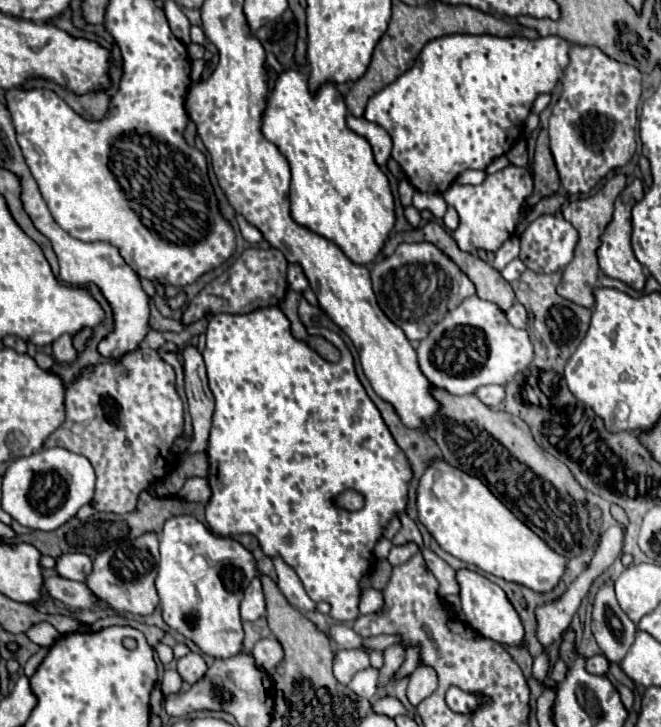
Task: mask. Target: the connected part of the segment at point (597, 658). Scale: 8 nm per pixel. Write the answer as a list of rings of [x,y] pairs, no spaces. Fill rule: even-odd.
[[[595,655],[586,663],[588,672],[596,675],[604,675],[609,669],[609,661],[603,655]]]

